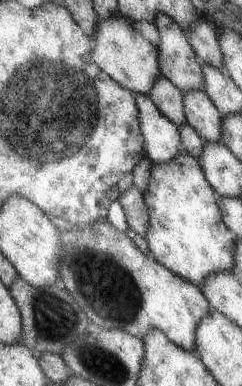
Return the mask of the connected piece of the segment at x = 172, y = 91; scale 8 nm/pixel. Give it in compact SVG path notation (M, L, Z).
M160 75L149 93L153 104L178 127L187 123L184 109L185 93L171 79Z

